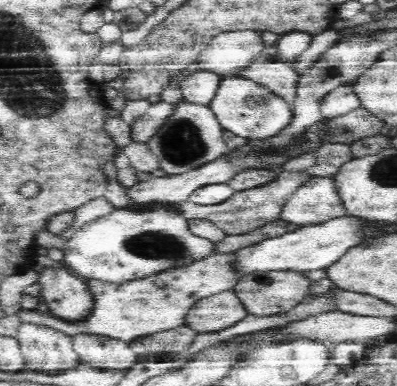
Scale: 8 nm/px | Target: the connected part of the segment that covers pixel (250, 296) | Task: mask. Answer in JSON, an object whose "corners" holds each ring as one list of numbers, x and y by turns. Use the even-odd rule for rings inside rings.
{"corners":[[255,272,246,274,233,287,238,301,242,302,247,314,255,318,270,318,273,315,288,313,296,307,302,298,309,294,310,288,306,281,299,278,296,272]]}

